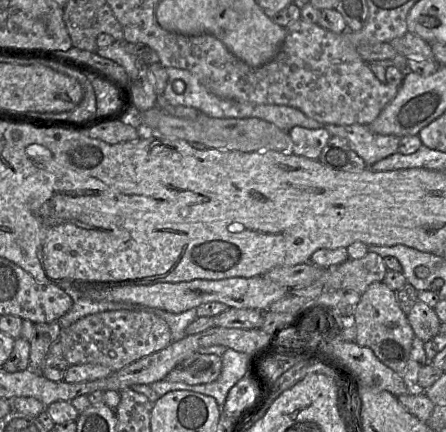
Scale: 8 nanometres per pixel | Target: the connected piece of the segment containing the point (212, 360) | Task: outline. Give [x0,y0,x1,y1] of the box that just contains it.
[165,353,222,385]

